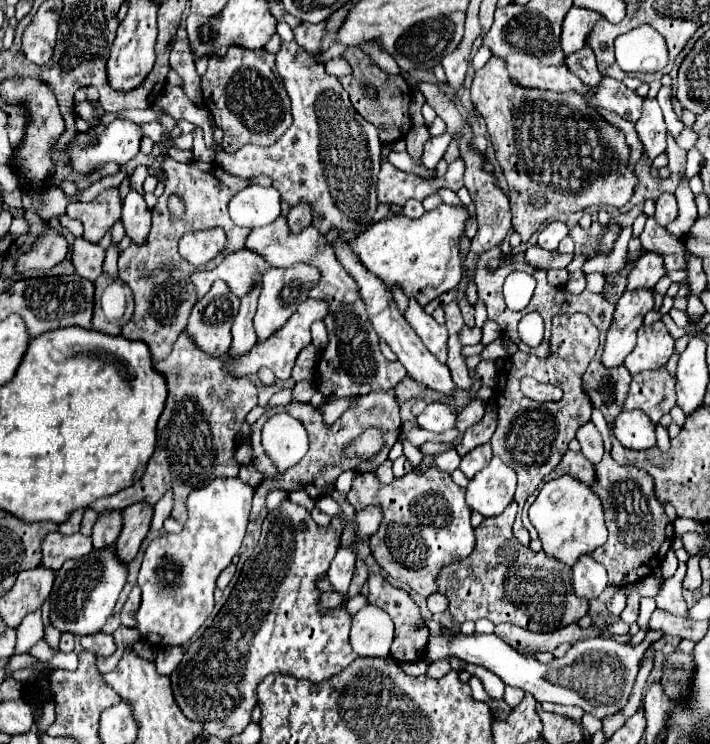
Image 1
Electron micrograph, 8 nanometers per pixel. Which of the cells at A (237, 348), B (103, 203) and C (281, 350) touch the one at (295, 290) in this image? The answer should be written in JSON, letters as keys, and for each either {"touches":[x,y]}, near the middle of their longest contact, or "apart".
{"A":{"touches":[256,308]},"B":"apart","C":{"touches":[284,322]}}

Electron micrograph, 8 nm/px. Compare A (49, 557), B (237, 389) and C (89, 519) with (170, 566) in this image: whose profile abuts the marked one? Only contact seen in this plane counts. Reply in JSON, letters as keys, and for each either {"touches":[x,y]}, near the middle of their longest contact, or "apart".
{"A":"apart","B":{"touches":[187,507]},"C":"apart"}

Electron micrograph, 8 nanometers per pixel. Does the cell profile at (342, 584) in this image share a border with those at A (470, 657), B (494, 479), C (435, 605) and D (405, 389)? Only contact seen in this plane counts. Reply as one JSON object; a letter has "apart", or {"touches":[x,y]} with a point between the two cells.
{"A":"apart","B":"apart","C":"apart","D":"apart"}

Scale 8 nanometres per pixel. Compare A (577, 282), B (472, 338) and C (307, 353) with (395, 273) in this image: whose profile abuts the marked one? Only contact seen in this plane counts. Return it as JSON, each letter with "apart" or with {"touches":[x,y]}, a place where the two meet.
{"A":"apart","B":"apart","C":"apart"}

